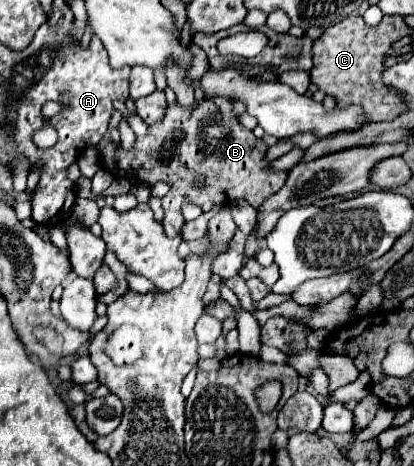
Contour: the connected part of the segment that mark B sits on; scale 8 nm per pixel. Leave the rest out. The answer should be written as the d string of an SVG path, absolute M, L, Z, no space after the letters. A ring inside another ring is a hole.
M216 96L204 98L204 108L202 104L196 104L194 108L186 108L178 102L168 104L164 118L154 126L148 126L148 134L136 138L130 150L124 150L118 142L108 140L104 150L100 150L100 164L112 174L134 174L146 186L154 186L156 182L170 184L170 192L162 198L162 206L166 212L164 232L174 238L184 222L182 202L186 196L192 204L202 206L206 212L216 204L226 204L240 198L258 208L268 196L278 192L284 186L288 172L276 174L270 170L266 152L268 146L250 130L240 126L240 116L232 110L232 102ZM196 174L206 176L206 188L192 188L192 178Z

